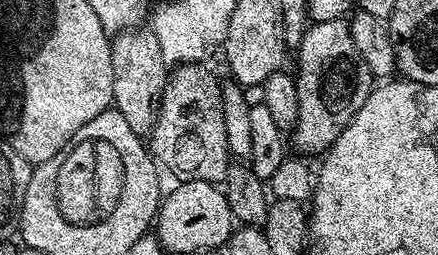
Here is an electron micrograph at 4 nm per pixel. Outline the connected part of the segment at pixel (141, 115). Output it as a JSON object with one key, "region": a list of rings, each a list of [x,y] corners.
{"region":[[[153,31],[129,32],[115,35],[110,45],[112,70],[114,71],[112,104],[120,114],[124,114],[128,126],[132,126],[134,132],[146,134],[154,127],[154,117],[158,114],[162,89],[165,87],[168,75],[167,61],[162,55],[162,47]]]}

